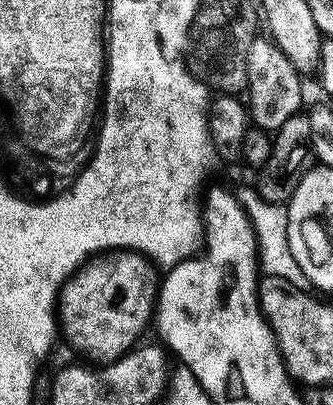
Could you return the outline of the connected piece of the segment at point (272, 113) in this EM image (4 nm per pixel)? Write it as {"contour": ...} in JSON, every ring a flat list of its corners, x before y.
{"contour":[[268,36,254,37,251,52,247,52,247,64,249,65,247,109,252,125,259,130,276,132,280,126,287,124,287,120,291,120,291,116,295,116,302,109,302,75,297,73,295,64,291,64,291,60,283,56,283,52]]}

